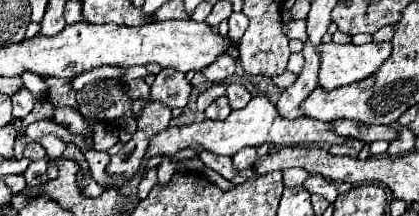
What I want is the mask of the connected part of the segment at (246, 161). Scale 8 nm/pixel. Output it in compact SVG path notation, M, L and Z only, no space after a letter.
M261 145L259 147L244 147L242 151L238 151L232 161L236 165L236 169L246 169L252 167L252 163L260 157L266 156L270 153L268 145Z

